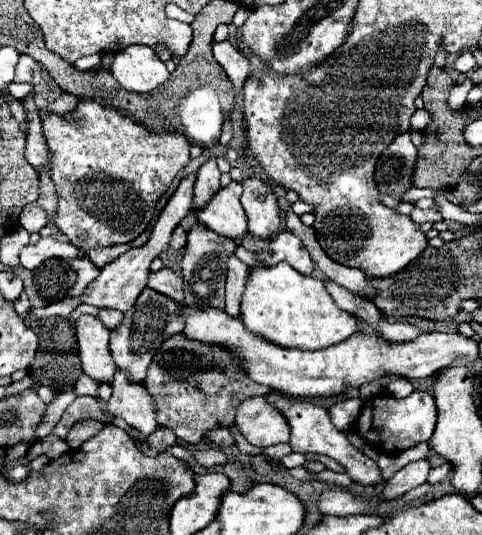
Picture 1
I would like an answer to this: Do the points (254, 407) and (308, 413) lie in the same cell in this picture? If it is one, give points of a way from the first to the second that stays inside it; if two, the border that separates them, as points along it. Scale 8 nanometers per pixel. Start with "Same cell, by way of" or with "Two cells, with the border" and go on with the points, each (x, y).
Two cells, with the border (268, 395), (268, 401), (283, 412), (286, 421), (291, 427), (291, 437), (288, 442)

